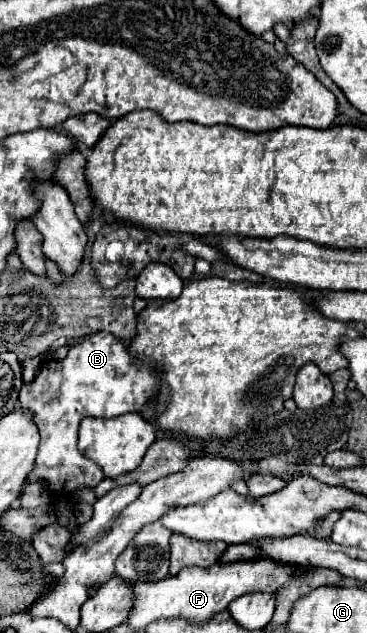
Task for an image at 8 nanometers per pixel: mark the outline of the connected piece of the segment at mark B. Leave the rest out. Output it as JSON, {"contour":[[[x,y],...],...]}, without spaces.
{"contour":[[[110,332],[90,334],[80,344],[72,346],[64,360],[50,360],[46,364],[42,364],[38,376],[30,384],[24,384],[20,390],[20,406],[34,412],[34,420],[36,420],[36,424],[40,428],[40,436],[42,436],[36,466],[28,476],[28,482],[44,480],[56,498],[60,498],[80,486],[94,488],[104,478],[104,474],[94,462],[86,460],[76,446],[80,420],[86,416],[114,418],[114,416],[120,416],[126,412],[138,412],[146,400],[154,398],[156,390],[158,390],[158,376],[150,370],[150,364],[146,360],[134,360],[128,354],[128,346],[118,342],[118,338],[114,338]]]}

